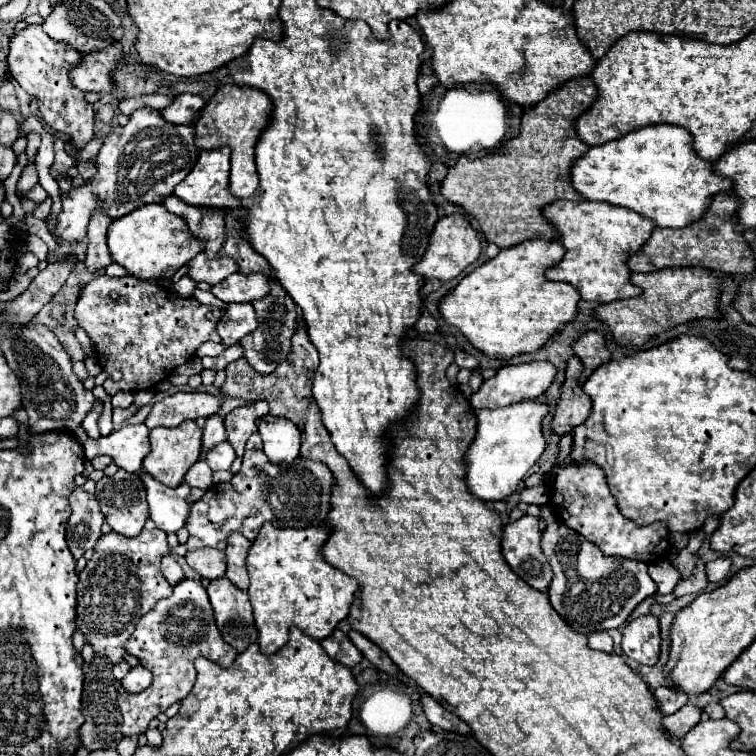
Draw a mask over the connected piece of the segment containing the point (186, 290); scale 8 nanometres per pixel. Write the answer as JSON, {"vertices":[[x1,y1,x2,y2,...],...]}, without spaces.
{"vertices":[[183,276,179,282,173,284,173,290,175,290,179,296,189,298,189,296,193,294,193,290,195,290,195,282,193,282,189,276]]}

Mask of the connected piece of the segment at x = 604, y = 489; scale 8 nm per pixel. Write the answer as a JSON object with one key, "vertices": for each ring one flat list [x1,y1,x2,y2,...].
{"vertices":[[567,462,567,466,555,474,549,496,561,522,577,530,589,542,597,544,601,552,607,556,657,562,667,552,669,542,667,542,667,530,663,530,663,524,653,522,649,526,639,526,637,522,631,522,629,518,625,518,619,512,613,494,609,492,605,476,601,474,601,470,597,470,597,466,589,462,581,466,573,466,573,462]]}

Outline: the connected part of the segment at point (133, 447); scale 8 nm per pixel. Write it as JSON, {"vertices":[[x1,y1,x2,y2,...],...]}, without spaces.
{"vertices":[[125,424,109,436,101,436,97,440,89,438,83,448,87,460,107,454,119,468,139,472,143,458,149,454,149,430,145,424]]}

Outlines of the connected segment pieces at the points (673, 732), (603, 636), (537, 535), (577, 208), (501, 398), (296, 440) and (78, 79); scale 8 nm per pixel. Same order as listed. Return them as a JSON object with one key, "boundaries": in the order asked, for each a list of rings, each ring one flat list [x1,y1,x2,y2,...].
{"boundaries":[[[685,704,675,714,663,716,661,726,671,738,683,738,693,728,693,724,697,724,699,720,701,720,701,710,693,704]],[[593,632,589,636,589,646,599,652,613,652,613,638,607,632]],[[521,516,519,520,511,520,505,528,503,528,503,540,501,540,501,550,503,550,503,556,507,560,507,564,527,582,531,584,533,588,545,592,553,574,551,574,551,566,547,562,547,558,543,556,541,552,541,530,537,528,537,518,533,516]],[[557,200,541,210,541,214,559,232,557,242,565,248,565,256,559,264,545,270,547,280,567,282,575,286,583,300,607,304,621,298,633,298,641,294,637,286,629,282,629,268,625,266,627,256,637,252,651,236,655,224,641,218,637,212,613,206,609,202,591,200]],[[525,362,525,364,509,364,503,366,493,378,483,380,479,392,475,392,471,396,471,406,475,410,479,408,503,408,515,402,525,402,525,400,535,400,537,396,541,396,549,384,555,378,555,366,547,364,547,362]],[[267,414,257,420,257,430,263,440,263,450,273,464,293,462,299,456,301,436,291,420]],[[119,42,83,54,81,62,69,70,69,78,73,86,77,86,83,92,107,94,109,90,113,90,113,80,109,78,109,74,113,72,113,66,119,56,121,56]]]}

